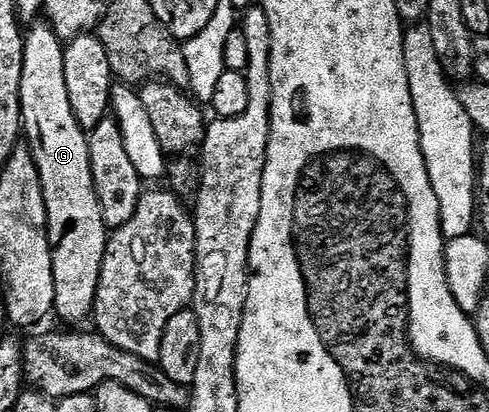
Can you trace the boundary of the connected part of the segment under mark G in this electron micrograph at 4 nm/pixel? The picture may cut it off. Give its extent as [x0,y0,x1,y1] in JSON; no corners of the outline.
[20,22,108,320]

